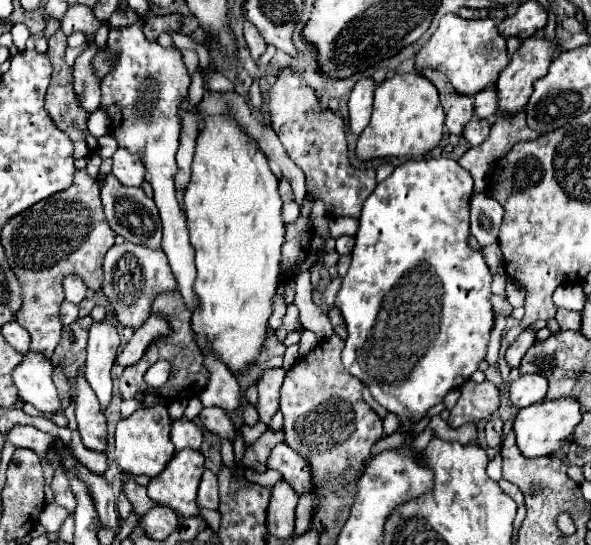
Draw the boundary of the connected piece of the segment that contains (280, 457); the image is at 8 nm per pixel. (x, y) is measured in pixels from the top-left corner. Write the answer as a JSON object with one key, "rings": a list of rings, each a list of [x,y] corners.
{"rings":[[[284,442],[278,444],[270,452],[266,464],[268,464],[268,468],[278,470],[282,474],[282,478],[294,488],[294,492],[298,492],[298,494],[310,492],[312,478],[310,478],[308,462],[298,452],[294,452],[290,446],[286,446]]]}

